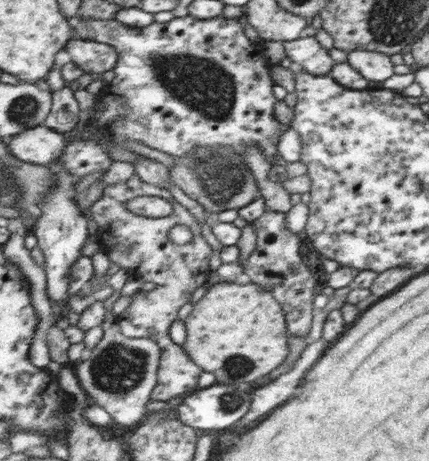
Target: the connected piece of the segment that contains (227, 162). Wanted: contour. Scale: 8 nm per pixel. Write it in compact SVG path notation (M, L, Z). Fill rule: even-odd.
M231 146L199 148L187 157L176 159L171 168L171 180L186 196L213 213L247 206L259 196L259 182L252 172L247 156L237 154Z

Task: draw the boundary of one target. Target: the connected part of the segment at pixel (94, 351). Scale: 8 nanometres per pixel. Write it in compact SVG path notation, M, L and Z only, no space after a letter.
M112 320L103 326L103 339L91 348L89 359L77 363L75 376L90 403L102 406L118 427L133 431L150 414L147 404L158 384L163 349L152 338L125 336Z

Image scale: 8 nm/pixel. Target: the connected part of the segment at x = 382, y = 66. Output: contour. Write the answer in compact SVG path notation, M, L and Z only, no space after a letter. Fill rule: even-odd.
M359 50L349 52L346 63L366 81L381 83L394 74L389 57L377 52Z

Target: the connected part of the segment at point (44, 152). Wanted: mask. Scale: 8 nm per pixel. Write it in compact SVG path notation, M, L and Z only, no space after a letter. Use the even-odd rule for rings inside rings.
M47 125L18 133L8 144L17 158L40 165L49 165L61 158L67 145L67 138Z

